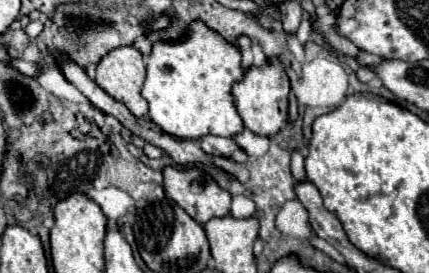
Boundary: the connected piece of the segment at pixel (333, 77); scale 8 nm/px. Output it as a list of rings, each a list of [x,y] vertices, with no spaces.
[[[314,59],[302,65],[302,79],[292,83],[292,91],[302,107],[338,107],[346,99],[348,75],[336,59]]]

